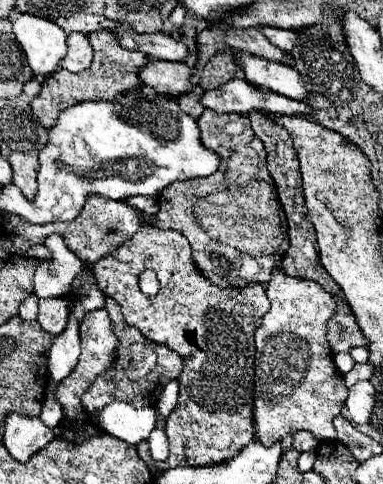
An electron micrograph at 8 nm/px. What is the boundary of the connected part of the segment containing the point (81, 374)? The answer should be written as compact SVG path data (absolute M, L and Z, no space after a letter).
M92 310L92 312L86 312L86 316L82 318L80 322L80 344L82 344L82 354L80 354L80 360L76 364L76 368L72 370L72 374L68 378L64 378L58 388L56 388L56 398L60 400L60 404L64 406L64 414L68 422L74 422L74 424L84 424L86 422L86 416L82 412L82 418L80 418L80 396L86 392L86 388L90 386L90 382L96 380L98 374L102 374L104 370L108 370L114 362L114 354L116 354L116 346L118 346L118 338L114 336L112 332L112 326L110 326L110 318L108 318L108 312L106 310Z

